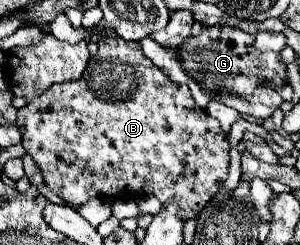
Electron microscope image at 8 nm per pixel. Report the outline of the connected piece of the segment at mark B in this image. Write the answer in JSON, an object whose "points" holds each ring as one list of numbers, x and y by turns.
{"points":[[104,19,90,27,88,35,98,35,98,53,88,61,82,79,52,85,46,93,18,109,16,125,22,133,22,145,36,161,44,183,70,207,82,207,94,197,154,195,162,205,170,201,182,205,182,217,186,217,186,221,198,217,228,179,228,135,222,131,218,119,212,119,196,105,188,85,172,83,168,75,142,53,138,41,122,41]]}

